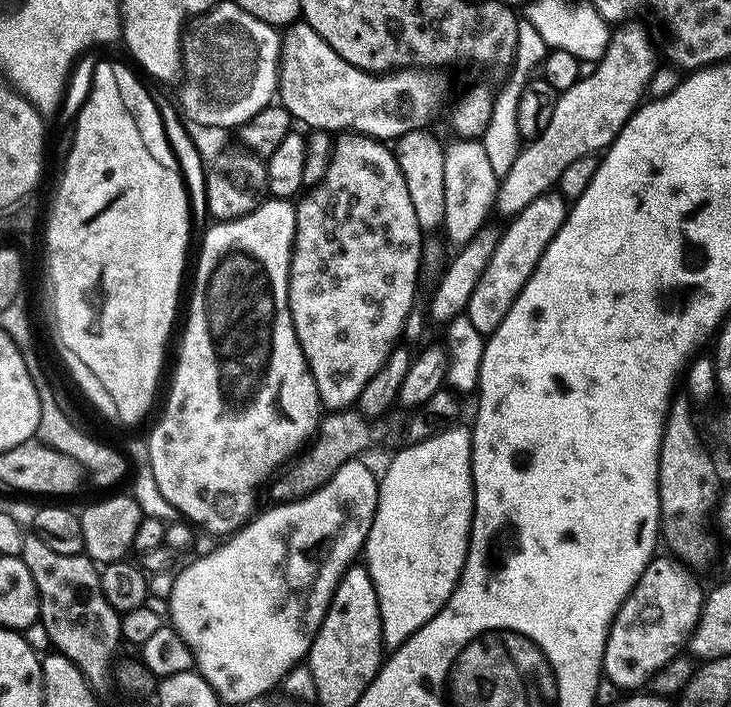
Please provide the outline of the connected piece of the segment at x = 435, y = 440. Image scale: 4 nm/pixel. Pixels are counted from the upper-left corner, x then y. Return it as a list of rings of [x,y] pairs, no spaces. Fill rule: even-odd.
[[[448,426],[436,433],[435,436],[426,438],[417,444],[401,447],[401,452],[393,458],[385,470],[384,476],[379,477],[380,489],[378,490],[378,506],[374,514],[374,522],[370,526],[370,534],[364,543],[362,553],[363,563],[368,569],[370,578],[376,583],[376,593],[380,603],[380,617],[382,618],[382,634],[384,635],[384,647],[388,650],[401,648],[408,638],[422,626],[430,623],[442,610],[442,606],[450,598],[455,590],[456,583],[460,581],[464,573],[464,563],[468,553],[468,539],[472,533],[472,511],[474,510],[474,490],[472,489],[472,433],[467,427]]]

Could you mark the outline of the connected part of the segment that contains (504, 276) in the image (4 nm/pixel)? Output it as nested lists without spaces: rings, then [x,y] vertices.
[[[545,194],[534,198],[530,206],[526,206],[518,215],[507,221],[508,229],[499,233],[494,254],[490,254],[490,266],[486,266],[486,274],[478,278],[478,286],[474,286],[474,294],[470,294],[467,318],[474,329],[483,334],[491,334],[498,330],[502,318],[510,310],[514,298],[526,286],[530,274],[534,274],[536,264],[542,258],[546,246],[558,234],[568,218],[569,205],[559,194]]]

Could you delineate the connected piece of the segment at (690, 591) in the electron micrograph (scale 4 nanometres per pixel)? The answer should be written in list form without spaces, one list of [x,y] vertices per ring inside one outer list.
[[[657,555],[622,602],[608,627],[603,675],[622,690],[640,690],[662,666],[681,655],[702,614],[706,595],[691,567],[671,555]]]

